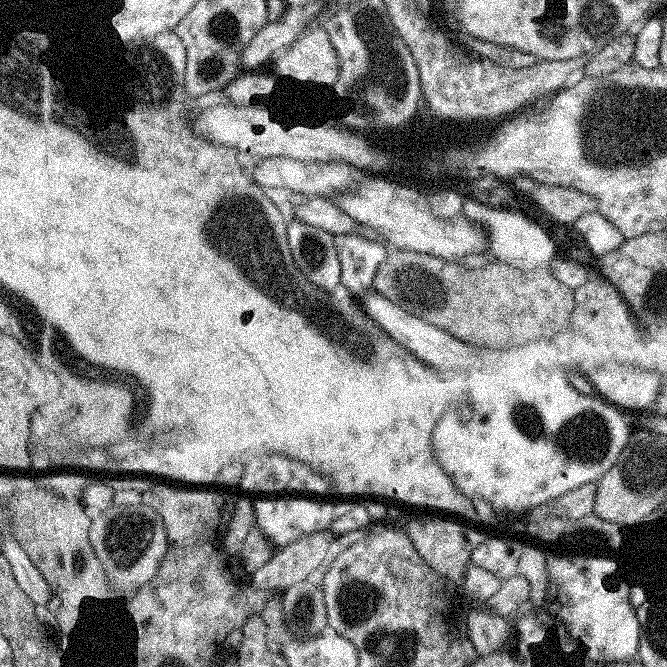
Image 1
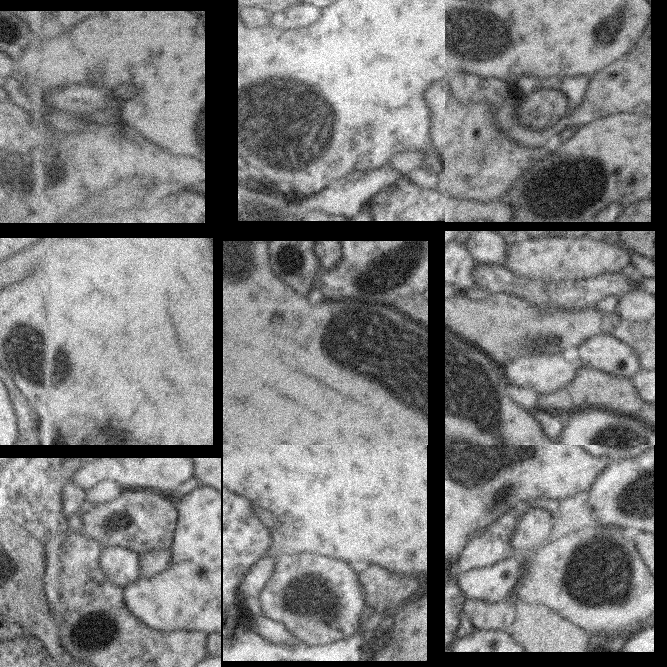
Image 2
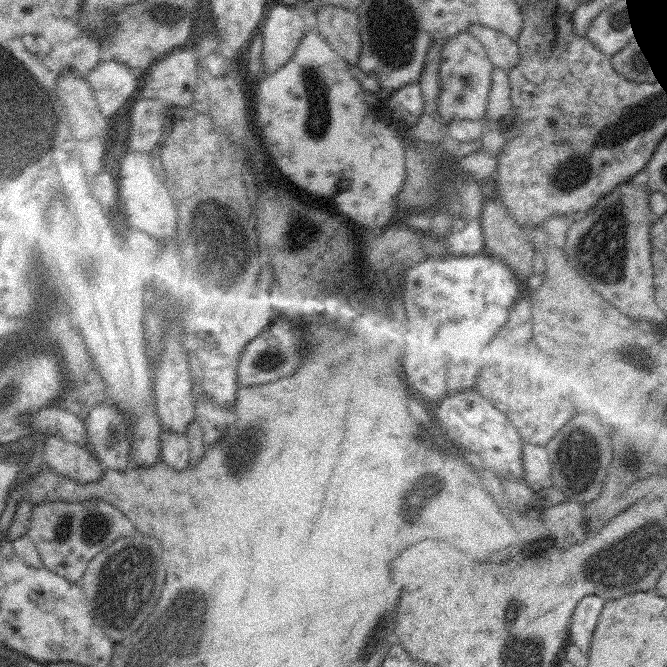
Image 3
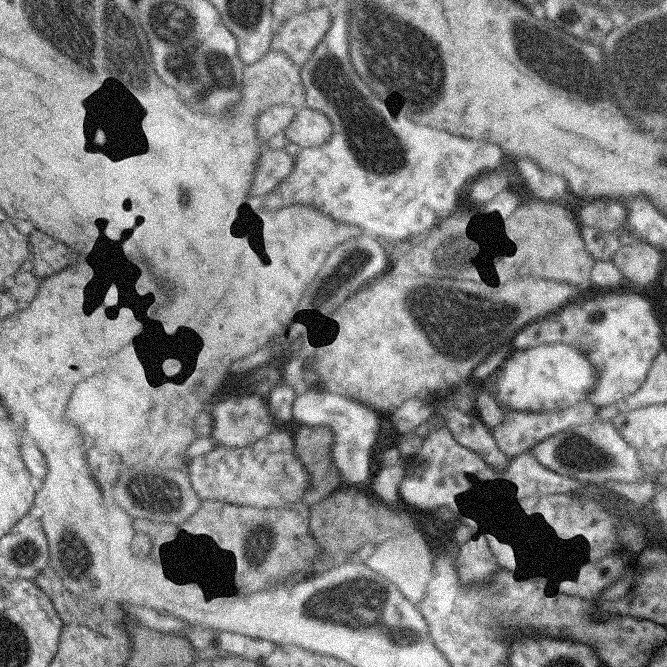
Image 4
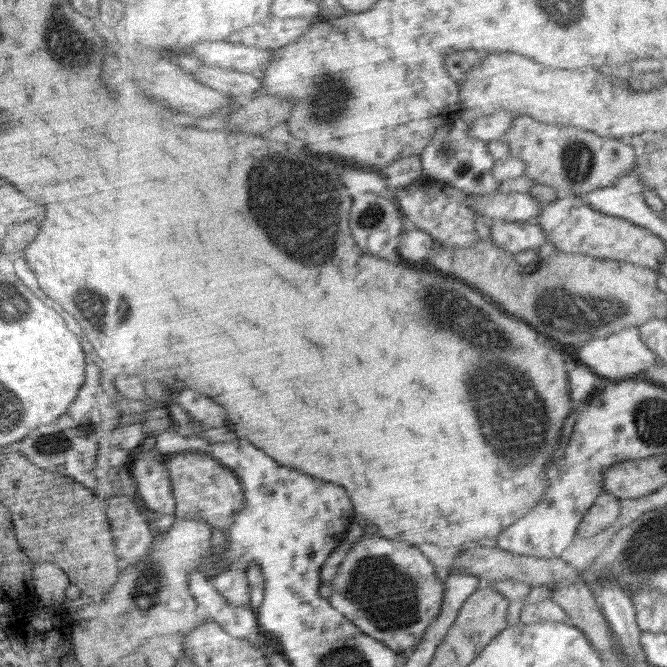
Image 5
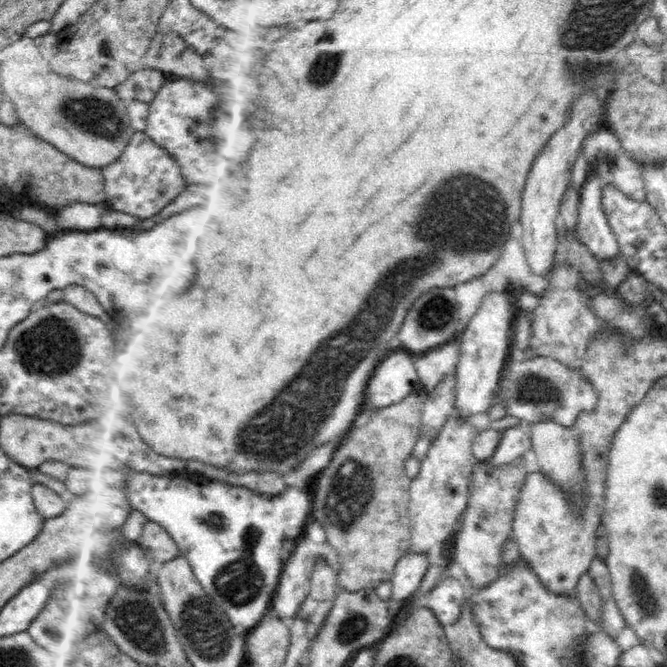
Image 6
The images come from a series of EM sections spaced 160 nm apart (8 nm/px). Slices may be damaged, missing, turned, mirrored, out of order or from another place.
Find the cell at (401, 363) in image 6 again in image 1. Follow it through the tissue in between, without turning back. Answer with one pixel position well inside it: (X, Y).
(431, 345)

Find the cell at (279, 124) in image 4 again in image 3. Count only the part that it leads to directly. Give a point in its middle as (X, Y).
(174, 448)

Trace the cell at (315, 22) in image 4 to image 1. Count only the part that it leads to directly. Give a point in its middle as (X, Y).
(312, 61)

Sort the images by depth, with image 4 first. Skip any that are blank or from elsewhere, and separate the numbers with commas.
4, 3, 1, 6, 5, 2

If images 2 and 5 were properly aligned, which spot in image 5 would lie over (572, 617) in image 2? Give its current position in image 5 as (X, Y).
(623, 627)

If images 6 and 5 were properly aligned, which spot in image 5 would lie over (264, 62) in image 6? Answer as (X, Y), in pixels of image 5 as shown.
(123, 378)

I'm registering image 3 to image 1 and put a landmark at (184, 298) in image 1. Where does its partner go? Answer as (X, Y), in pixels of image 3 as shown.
(322, 466)

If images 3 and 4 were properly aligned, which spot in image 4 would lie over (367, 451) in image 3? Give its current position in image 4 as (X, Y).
(239, 304)

